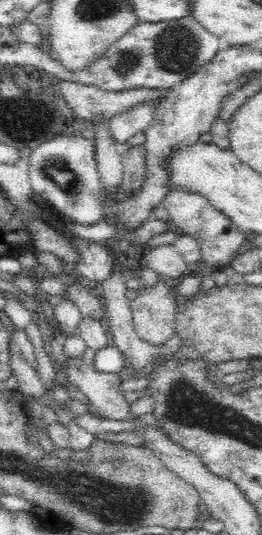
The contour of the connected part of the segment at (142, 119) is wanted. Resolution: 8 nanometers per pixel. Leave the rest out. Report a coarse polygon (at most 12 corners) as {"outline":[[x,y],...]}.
{"outline":[[141,103],[109,120],[120,150],[135,133],[144,132],[157,103]]}

